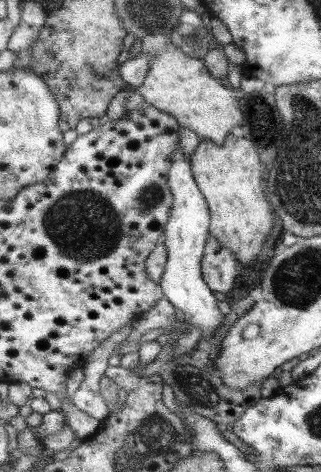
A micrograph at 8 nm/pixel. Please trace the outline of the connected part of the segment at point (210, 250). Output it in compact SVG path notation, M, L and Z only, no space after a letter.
M211 236L204 245L204 256L200 262L203 281L213 292L227 294L237 274L237 260L228 248L221 246Z

